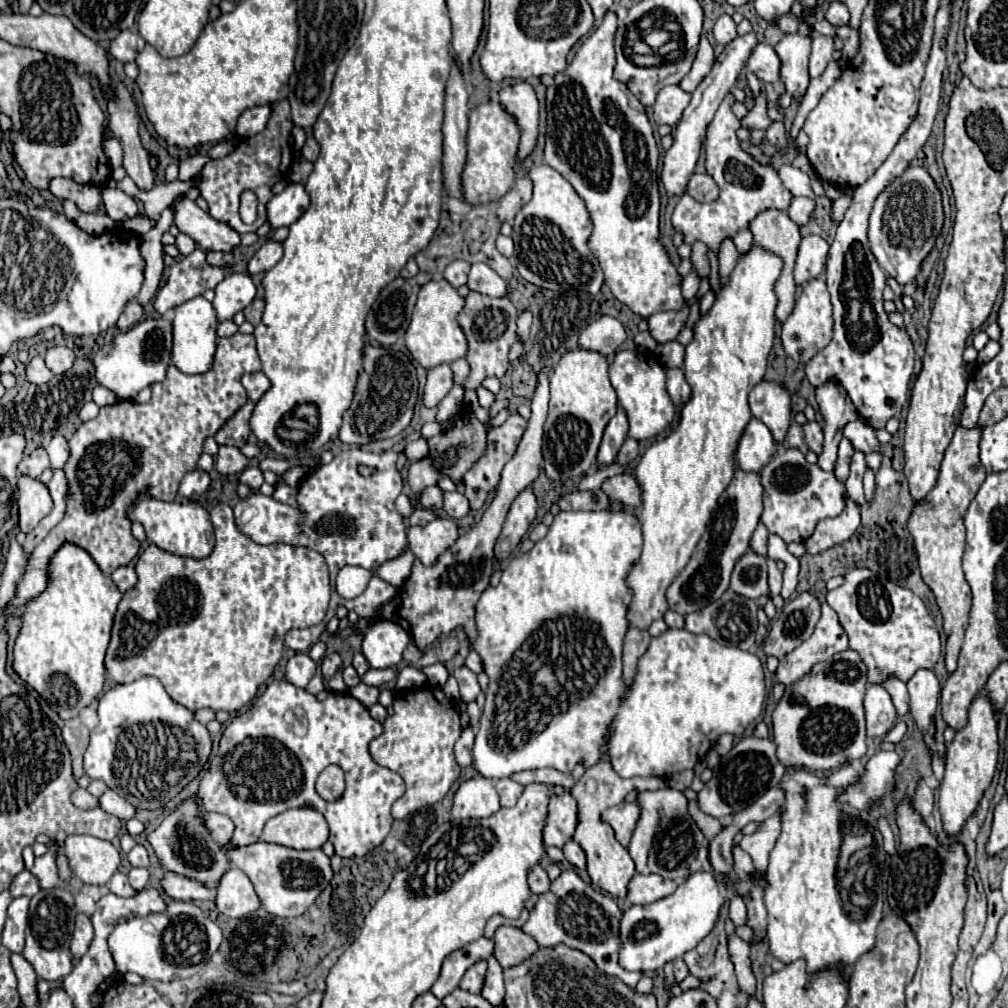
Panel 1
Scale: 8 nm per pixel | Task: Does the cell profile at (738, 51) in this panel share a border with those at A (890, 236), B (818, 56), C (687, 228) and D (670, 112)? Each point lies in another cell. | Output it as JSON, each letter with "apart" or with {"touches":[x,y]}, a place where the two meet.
{"A":"apart","B":"apart","C":{"touches":[713,117]},"D":{"touches":[683,110]}}

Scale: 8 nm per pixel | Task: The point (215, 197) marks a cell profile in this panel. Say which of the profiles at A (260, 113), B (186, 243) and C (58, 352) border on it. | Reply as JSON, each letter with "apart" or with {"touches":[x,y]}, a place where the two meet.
{"A":{"touches":[265,126]},"B":"apart","C":"apart"}

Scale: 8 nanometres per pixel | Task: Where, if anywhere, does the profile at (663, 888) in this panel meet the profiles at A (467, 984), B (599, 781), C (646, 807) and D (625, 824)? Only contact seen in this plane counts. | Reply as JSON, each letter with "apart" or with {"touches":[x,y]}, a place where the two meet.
{"A":"apart","B":{"touches":[627,887]},"C":{"touches":[659,875]},"D":"apart"}

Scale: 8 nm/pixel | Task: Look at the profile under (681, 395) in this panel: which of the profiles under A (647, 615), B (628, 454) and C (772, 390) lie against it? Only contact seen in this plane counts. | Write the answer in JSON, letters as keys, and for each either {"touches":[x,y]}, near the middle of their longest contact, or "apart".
{"A":{"touches":[688,384]},"B":"apart","C":"apart"}

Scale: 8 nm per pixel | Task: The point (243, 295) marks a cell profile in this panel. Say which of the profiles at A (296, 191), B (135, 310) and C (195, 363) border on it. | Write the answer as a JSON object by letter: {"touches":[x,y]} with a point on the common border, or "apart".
{"A":"apart","B":"apart","C":{"touches":[215,312]}}

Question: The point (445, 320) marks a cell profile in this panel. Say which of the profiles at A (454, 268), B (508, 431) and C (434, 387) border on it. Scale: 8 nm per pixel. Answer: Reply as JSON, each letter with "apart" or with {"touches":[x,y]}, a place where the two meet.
{"A":{"touches":[449,283]},"B":"apart","C":{"touches":[438,365]}}

